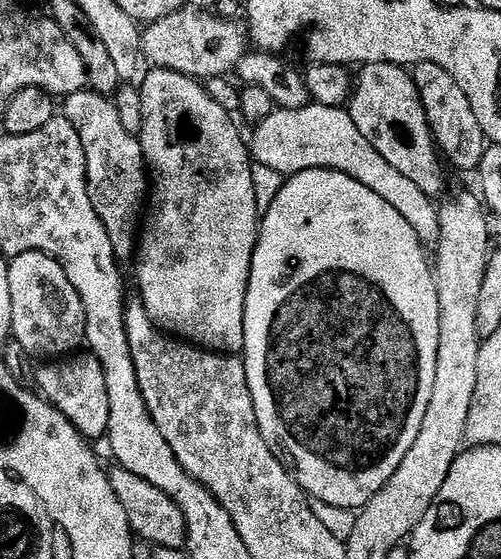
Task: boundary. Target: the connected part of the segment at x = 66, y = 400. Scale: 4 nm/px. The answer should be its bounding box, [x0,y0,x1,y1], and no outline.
[34,352,110,440]

